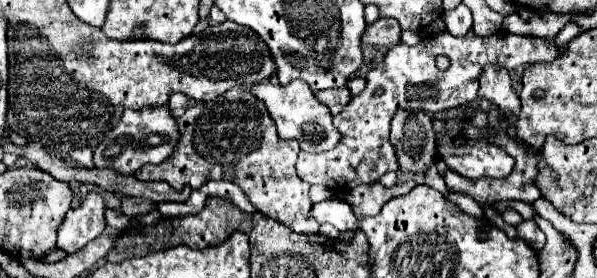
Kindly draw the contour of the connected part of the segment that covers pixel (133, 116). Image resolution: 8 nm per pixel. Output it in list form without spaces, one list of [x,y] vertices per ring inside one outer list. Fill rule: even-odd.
[[[167,106],[125,110],[121,122],[105,136],[105,140],[95,150],[95,166],[117,168],[121,174],[133,174],[145,164],[165,162],[179,142],[179,128]],[[127,138],[127,140],[125,140]]]

